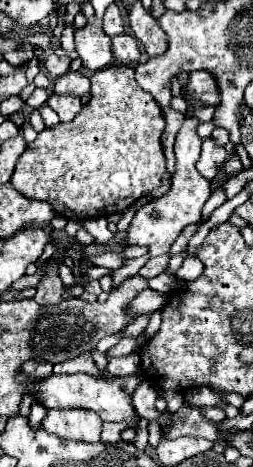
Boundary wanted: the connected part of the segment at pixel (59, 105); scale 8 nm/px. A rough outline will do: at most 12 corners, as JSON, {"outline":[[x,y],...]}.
{"outline":[[52,94],[46,104],[60,122],[74,120],[82,102],[78,96]]}

